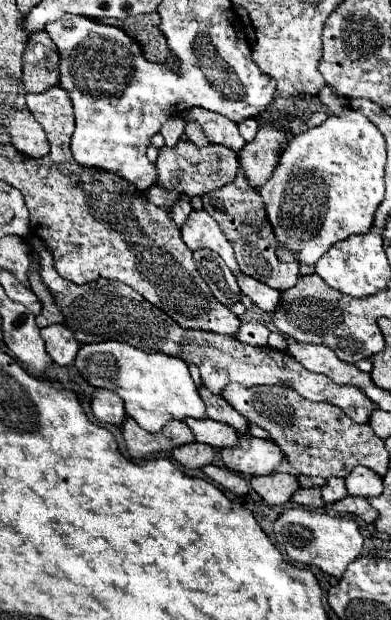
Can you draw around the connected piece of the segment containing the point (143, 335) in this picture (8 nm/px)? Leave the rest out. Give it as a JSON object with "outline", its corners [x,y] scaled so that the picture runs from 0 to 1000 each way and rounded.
{"outline":[[[100,381],[69,384],[79,397],[90,400],[100,413],[100,439],[105,455],[125,465],[130,477],[141,481],[141,490],[151,494],[156,506],[166,510],[166,526],[182,529],[192,548],[202,555],[233,555],[233,552],[325,552],[366,568],[417,568],[453,574],[463,581],[478,581],[499,587],[514,597],[519,619],[545,632],[565,635],[565,629],[586,616],[611,616],[616,623],[652,623],[652,619],[708,619],[729,613],[754,632],[765,632],[785,645],[831,645],[857,655],[867,655],[898,677],[908,681],[939,681],[949,665],[959,661],[959,652],[908,623],[867,623],[847,610],[826,603],[806,603],[780,597],[749,574],[698,565],[688,558],[637,558],[611,548],[596,548],[586,542],[560,542],[545,535],[519,532],[468,532],[458,523],[448,523],[417,500],[396,497],[386,487],[376,487],[355,471],[345,471],[335,461],[320,461],[309,455],[284,452],[248,452],[223,458],[187,458],[151,445],[136,429],[130,403],[120,394],[100,387]]]}

